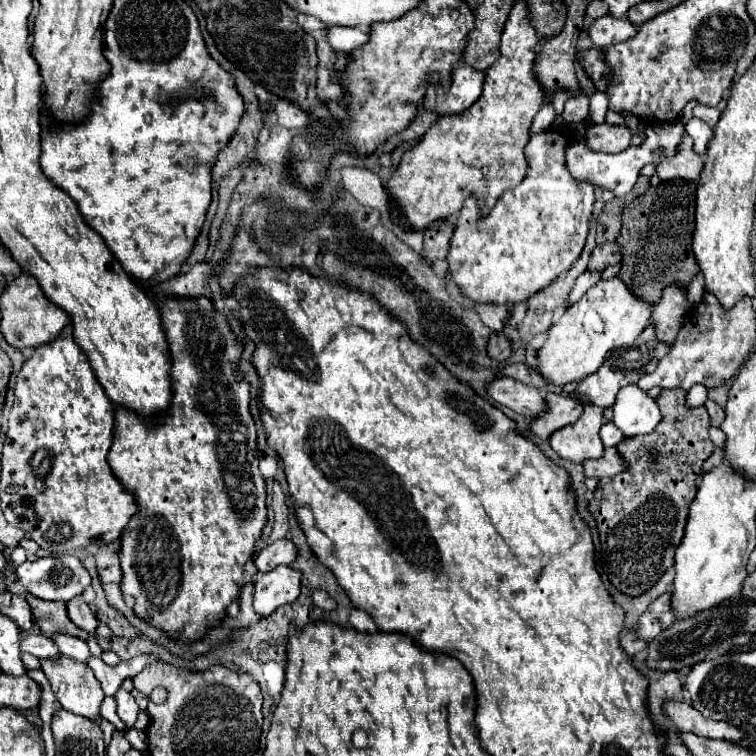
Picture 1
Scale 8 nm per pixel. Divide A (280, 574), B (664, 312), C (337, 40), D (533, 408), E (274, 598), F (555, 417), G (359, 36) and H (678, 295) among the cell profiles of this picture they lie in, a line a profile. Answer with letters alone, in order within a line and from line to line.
A E
B H
C G
D
F

